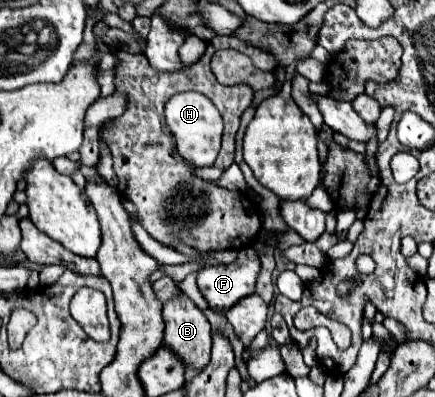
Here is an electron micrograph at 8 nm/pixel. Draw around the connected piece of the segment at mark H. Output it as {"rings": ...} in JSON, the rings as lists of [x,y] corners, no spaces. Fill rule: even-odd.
{"rings":[[[184,92],[176,94],[166,102],[166,124],[174,136],[174,144],[178,148],[180,158],[188,162],[190,168],[210,168],[214,166],[214,160],[220,150],[220,140],[222,140],[222,116],[218,108],[212,104],[210,98],[194,92]]]}

